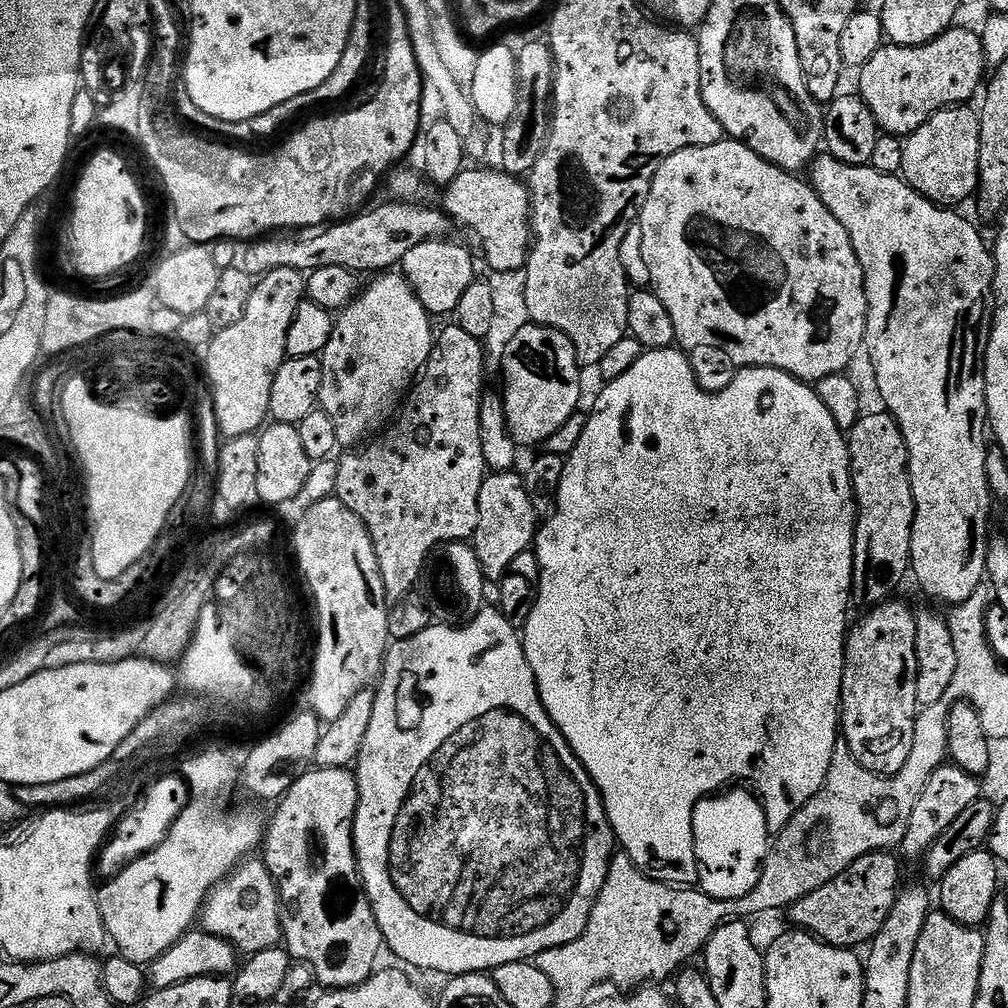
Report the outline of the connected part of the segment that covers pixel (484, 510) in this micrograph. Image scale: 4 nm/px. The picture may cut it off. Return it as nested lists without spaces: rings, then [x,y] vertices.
[[[492,472],[485,475],[478,494],[478,526],[474,537],[476,557],[484,571],[485,581],[499,582],[508,575],[514,558],[533,547],[538,531],[538,517],[530,506],[523,475],[511,472]]]

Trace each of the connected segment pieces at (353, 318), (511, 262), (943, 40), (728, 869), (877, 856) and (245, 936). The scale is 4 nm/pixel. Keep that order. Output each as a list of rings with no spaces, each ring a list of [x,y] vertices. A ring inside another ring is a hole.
[[[389,270],[369,280],[372,281],[369,282],[368,289],[365,292],[363,289],[355,300],[340,309],[334,320],[330,342],[326,342],[320,356],[322,386],[319,407],[330,414],[338,445],[344,450],[352,450],[371,441],[397,415],[402,397],[411,389],[428,363],[434,343],[433,321],[403,275]]]
[[[484,166],[465,167],[462,172],[443,189],[444,204],[443,211],[447,212],[449,217],[457,225],[469,228],[474,235],[480,239],[480,248],[484,251],[484,260],[496,272],[516,272],[527,265],[528,253],[532,247],[534,239],[532,235],[532,195],[528,192],[527,183],[519,176],[511,176],[502,170],[491,172]]]
[[[953,26],[939,36],[937,40],[932,40],[928,44],[919,44],[916,48],[901,48],[899,46],[885,46],[866,62],[863,68],[859,69],[860,89],[858,95],[860,99],[870,106],[874,114],[877,125],[887,135],[907,138],[912,133],[922,127],[929,118],[943,108],[955,108],[969,103],[968,100],[976,91],[981,91],[985,83],[984,72],[984,42],[979,31],[971,32],[968,28]]]
[[[740,792],[724,796],[724,800],[708,800],[708,804],[699,806],[700,812],[694,812],[693,818],[699,891],[707,892],[715,900],[740,900],[758,886],[768,856],[770,833],[764,809],[756,808],[752,800]],[[712,852],[716,852],[716,860],[721,864],[716,872],[716,888],[712,888]]]
[[[871,852],[858,858],[850,871],[838,874],[838,878],[818,886],[818,890],[794,902],[787,909],[786,916],[796,923],[793,925],[797,929],[809,932],[817,940],[836,948],[856,950],[859,944],[871,945],[878,930],[882,930],[882,922],[886,922],[902,888],[900,868],[892,856],[895,855],[888,852]],[[852,888],[856,891],[856,900],[852,900]]]
[[[249,858],[229,872],[228,877],[209,892],[198,924],[203,931],[230,942],[233,948],[244,954],[277,947],[282,940],[280,896],[263,859]]]

